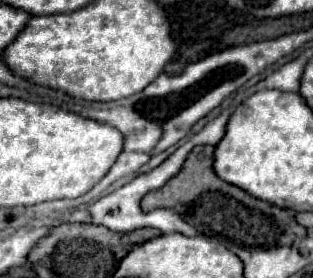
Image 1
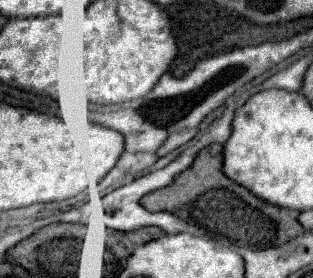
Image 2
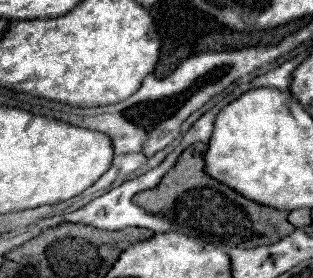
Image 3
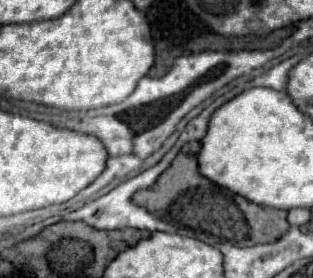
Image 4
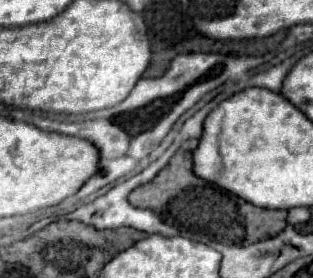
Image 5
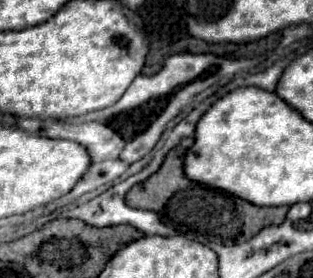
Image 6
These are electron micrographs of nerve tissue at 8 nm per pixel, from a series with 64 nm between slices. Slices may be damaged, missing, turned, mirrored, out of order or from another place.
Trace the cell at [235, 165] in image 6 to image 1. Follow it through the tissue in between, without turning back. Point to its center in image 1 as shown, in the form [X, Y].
[276, 149]

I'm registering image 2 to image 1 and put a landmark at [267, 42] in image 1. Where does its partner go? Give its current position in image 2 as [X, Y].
[275, 42]

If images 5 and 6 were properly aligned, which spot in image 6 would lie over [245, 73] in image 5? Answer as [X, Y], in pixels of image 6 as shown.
[243, 72]

